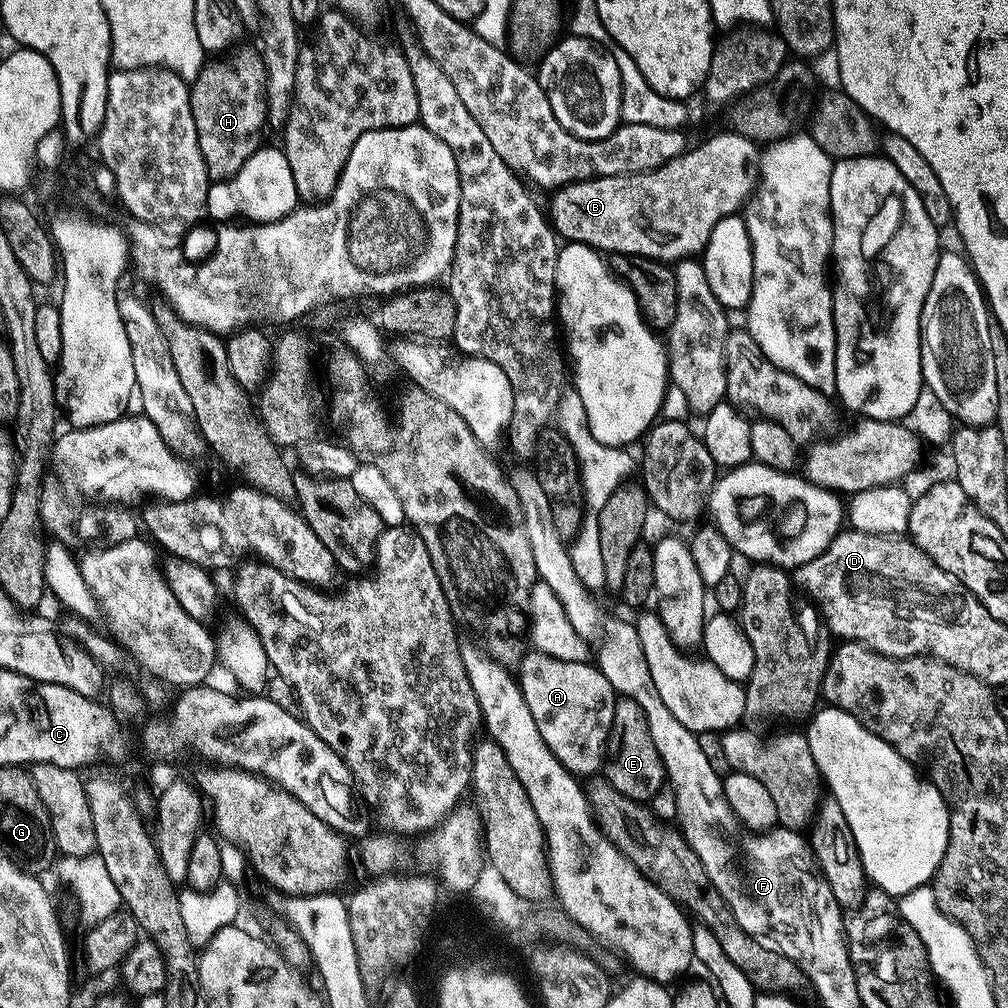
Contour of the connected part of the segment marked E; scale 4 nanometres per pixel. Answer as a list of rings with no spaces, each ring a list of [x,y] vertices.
[[[627,698],[616,701],[614,722],[610,726],[604,754],[602,776],[610,786],[614,786],[614,790],[618,790],[618,794],[641,802],[651,801],[665,785],[664,763],[658,754],[658,746],[654,746],[654,738],[650,738],[650,726],[646,726],[646,714],[642,714],[642,706],[638,706],[638,702]]]

